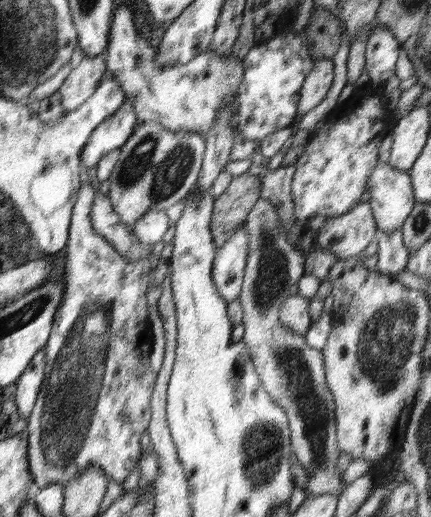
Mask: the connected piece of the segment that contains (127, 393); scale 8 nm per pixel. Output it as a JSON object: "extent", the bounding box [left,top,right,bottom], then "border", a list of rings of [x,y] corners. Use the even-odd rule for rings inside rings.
{"extent":[26,181,157,490],"border":[[[90,181],[90,184],[80,186],[76,203],[74,204],[71,223],[69,226],[68,244],[66,244],[66,264],[65,273],[63,275],[63,282],[65,289],[62,295],[62,300],[54,315],[54,323],[52,323],[52,330],[45,346],[46,364],[44,380],[40,387],[35,405],[30,416],[27,417],[28,425],[26,427],[26,439],[28,443],[29,452],[29,473],[36,482],[36,486],[42,490],[49,484],[63,484],[68,482],[71,478],[79,475],[81,472],[88,470],[92,466],[99,466],[105,472],[105,475],[112,482],[123,484],[126,477],[137,466],[137,461],[141,455],[140,438],[142,434],[149,427],[151,421],[151,396],[153,388],[155,387],[155,380],[157,375],[152,372],[150,367],[150,352],[152,350],[152,327],[149,321],[149,312],[147,308],[147,288],[151,281],[150,272],[152,272],[152,260],[140,259],[136,262],[126,260],[118,251],[114,250],[114,246],[106,241],[104,236],[95,234],[92,231],[92,202],[96,198],[97,192],[94,192],[93,187],[96,184]]]}

